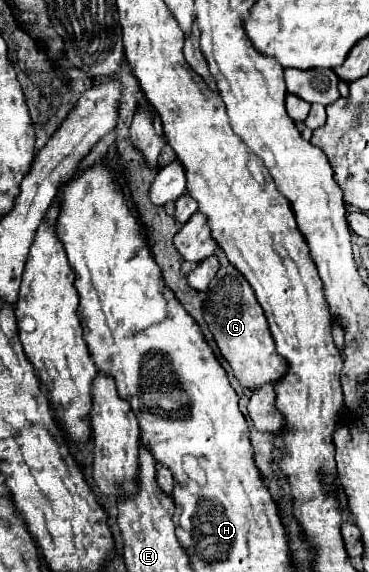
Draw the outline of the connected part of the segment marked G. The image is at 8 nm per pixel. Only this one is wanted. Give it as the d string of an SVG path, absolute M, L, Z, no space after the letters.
M234 265L222 267L210 281L204 301L204 321L208 323L222 357L230 363L244 389L258 389L268 381L274 383L286 373L286 361L276 353L264 311L258 305L250 283Z

